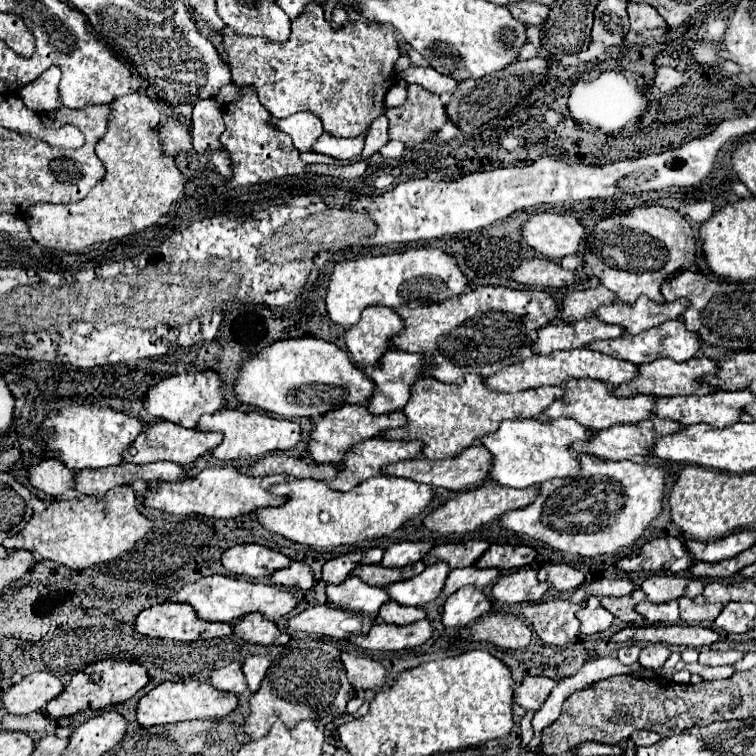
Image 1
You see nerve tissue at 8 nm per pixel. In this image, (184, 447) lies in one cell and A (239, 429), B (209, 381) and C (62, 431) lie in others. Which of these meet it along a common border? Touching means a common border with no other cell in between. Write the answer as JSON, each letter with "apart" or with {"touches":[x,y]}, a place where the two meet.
{"A":{"touches":[212,431]},"B":{"touches":[175,423]},"C":{"touches":[133,443]}}

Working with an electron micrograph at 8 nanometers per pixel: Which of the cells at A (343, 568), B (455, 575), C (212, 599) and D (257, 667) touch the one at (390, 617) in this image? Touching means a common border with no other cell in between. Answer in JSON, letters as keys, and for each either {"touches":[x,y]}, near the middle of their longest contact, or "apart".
{"A":"apart","B":"apart","C":"apart","D":"apart"}

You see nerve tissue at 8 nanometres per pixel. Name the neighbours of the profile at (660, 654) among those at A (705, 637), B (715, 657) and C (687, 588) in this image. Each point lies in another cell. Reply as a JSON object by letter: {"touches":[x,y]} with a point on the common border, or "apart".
{"A":{"touches":[658,643]},"B":"apart","C":"apart"}

